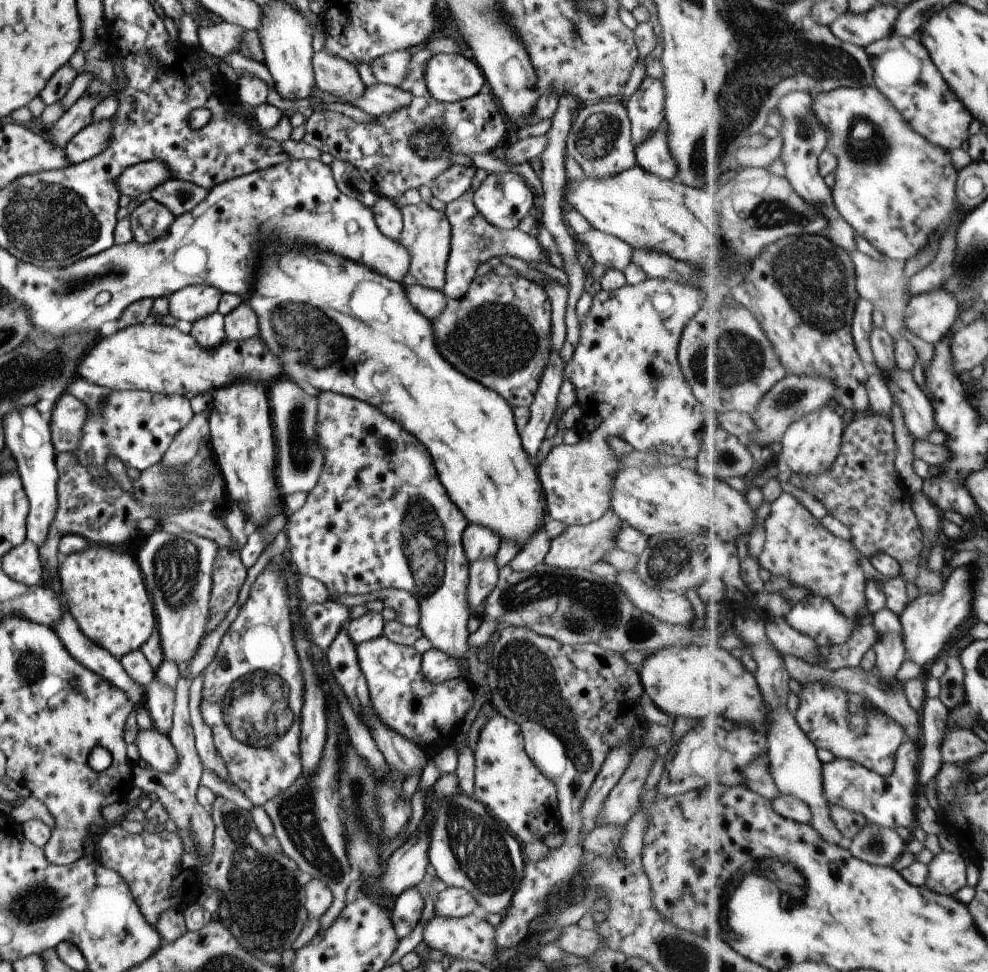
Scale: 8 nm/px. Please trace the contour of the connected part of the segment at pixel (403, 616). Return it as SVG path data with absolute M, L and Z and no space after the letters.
M390 588L378 592L377 595L384 608L387 607L396 611L398 622L412 628L419 627L421 607L411 593L403 589Z

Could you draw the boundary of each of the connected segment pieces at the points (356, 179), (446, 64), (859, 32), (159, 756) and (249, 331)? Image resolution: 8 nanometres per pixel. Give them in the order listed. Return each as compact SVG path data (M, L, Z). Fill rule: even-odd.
M334 159L331 165L334 181L342 194L362 202L372 209L379 197L376 192L362 179L359 171L352 164Z
M465 53L432 56L423 80L429 96L442 103L464 101L487 88L481 69Z
M895 2L882 3L866 13L836 15L830 26L838 38L867 48L893 35L900 12Z
M155 729L140 731L135 741L140 757L148 768L171 774L176 771L177 753L171 741Z
M241 303L224 316L225 334L228 341L243 342L258 336L257 315L247 303Z

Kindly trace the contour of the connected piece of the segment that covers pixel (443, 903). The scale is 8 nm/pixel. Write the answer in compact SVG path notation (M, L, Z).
M447 887L441 892L435 903L436 915L442 917L461 918L472 914L478 908L478 902L468 890L456 887Z

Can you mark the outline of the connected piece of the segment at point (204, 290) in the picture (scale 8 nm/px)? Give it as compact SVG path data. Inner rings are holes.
M191 285L174 292L169 298L169 314L178 321L194 325L219 311L223 296L216 288L206 285Z

